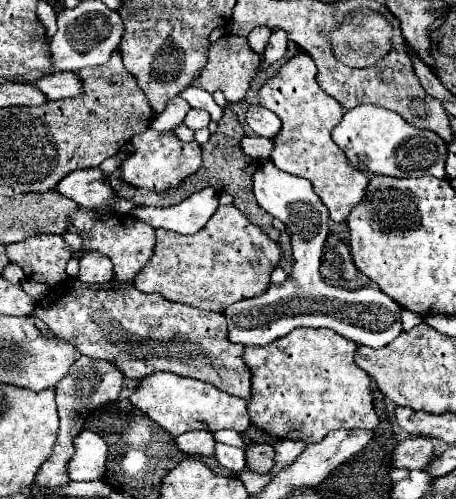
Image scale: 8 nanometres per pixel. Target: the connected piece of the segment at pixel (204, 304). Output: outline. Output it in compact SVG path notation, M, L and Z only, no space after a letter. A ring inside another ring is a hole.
M219 205L209 223L195 235L181 235L167 229L157 229L157 247L153 259L137 273L133 285L137 285L139 291L143 293L161 293L163 297L177 303L223 313L229 305L241 299L263 295L269 289L271 273L275 267L279 267L279 261L281 261L279 243L275 243L261 227L245 219L245 215L235 205Z

